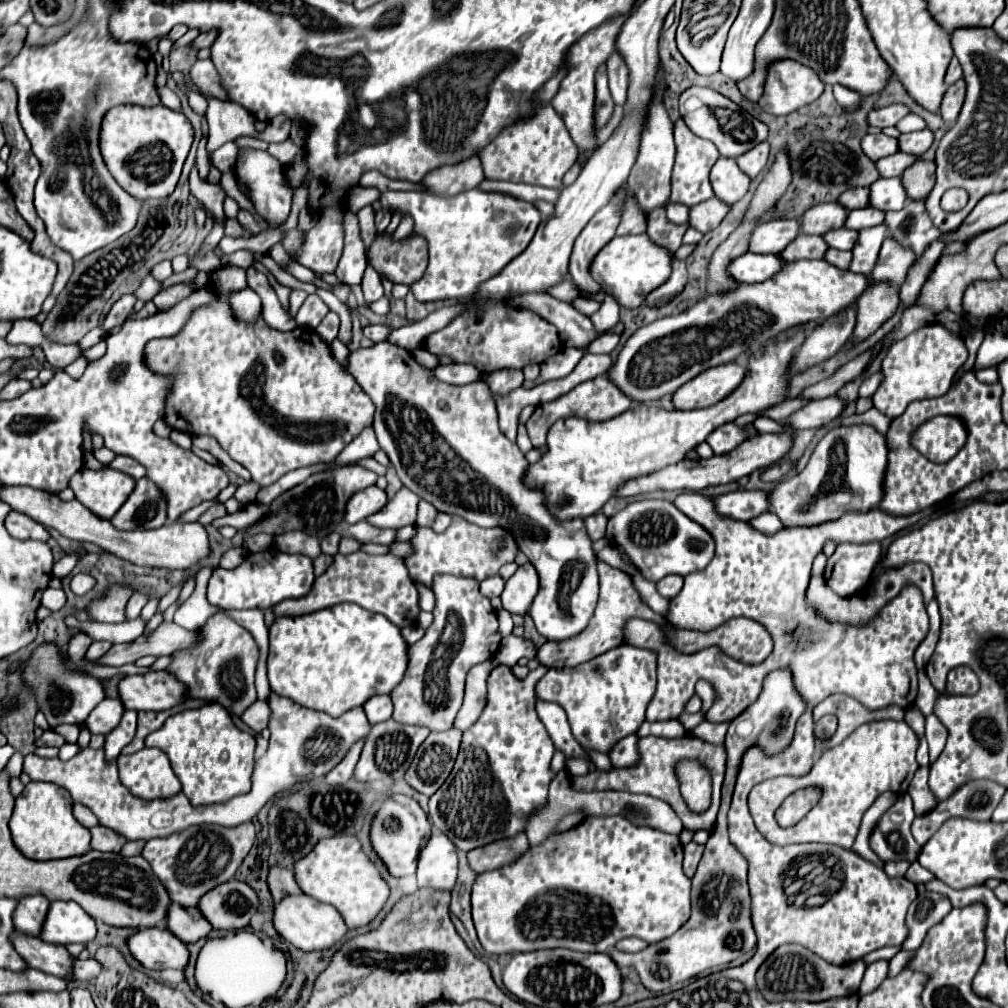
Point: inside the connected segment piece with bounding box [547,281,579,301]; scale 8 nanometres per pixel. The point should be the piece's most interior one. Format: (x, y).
(564, 291)

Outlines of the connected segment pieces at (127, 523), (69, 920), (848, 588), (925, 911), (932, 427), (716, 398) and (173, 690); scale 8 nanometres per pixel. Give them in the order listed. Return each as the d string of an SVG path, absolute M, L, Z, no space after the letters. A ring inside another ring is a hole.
M143 477L137 481L135 491L125 505L111 517L113 525L121 531L129 529L157 529L167 523L167 501L161 489Z
M55 901L49 905L39 939L55 945L85 945L95 937L95 933L95 919L89 917L75 901Z
M839 543L835 553L827 557L827 585L841 597L859 593L871 577L873 565L881 559L881 543Z
M931 891L919 893L919 897L909 905L907 927L911 931L903 943L903 949L917 949L923 943L927 931L937 921L941 921L951 909L953 909L953 905L945 895L931 893Z
M933 417L923 423L913 435L913 447L917 447L927 459L935 463L947 463L967 441L967 429L957 417Z
M727 363L699 373L693 381L687 381L677 393L673 393L675 409L697 409L709 407L725 399L733 389L739 387L747 369L739 363Z
M167 671L127 675L117 685L121 703L133 711L165 711L185 701L185 687Z

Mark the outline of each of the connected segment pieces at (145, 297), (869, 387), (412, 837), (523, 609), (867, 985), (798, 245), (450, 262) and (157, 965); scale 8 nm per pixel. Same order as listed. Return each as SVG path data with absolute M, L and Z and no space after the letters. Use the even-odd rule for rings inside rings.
M151 275L141 283L141 287L135 291L135 297L137 299L141 299L141 301L151 301L153 297L155 297L155 293L159 291L159 287L161 287L161 283L157 283Z
M875 373L875 375L867 375L863 377L863 383L861 383L861 389L859 389L859 395L861 397L871 397L877 391L879 387L879 381L881 381L881 373Z
M407 795L387 797L381 809L375 813L371 831L369 831L373 851L377 853L377 857L383 861L383 865L393 877L405 877L405 875L415 873L419 851L425 847L425 841L429 839L429 835L431 835L431 823L425 811L419 807L415 799Z
M531 563L521 565L507 581L505 581L505 589L501 593L501 601L503 607L509 613L517 613L517 615L525 615L529 611L529 605L533 601L533 597L537 595L539 589L539 577L537 571L533 569Z
M873 961L871 965L867 965L863 983L859 987L859 995L867 995L875 991L883 983L885 977L887 977L887 961Z
M799 233L779 255L785 261L799 261L799 259L823 259L827 251L827 245L817 235L805 235Z
M481 189L463 191L453 197L437 197L421 191L385 191L381 197L383 209L411 215L411 235L427 241L429 265L423 277L411 285L411 293L421 303L465 299L477 293L483 281L495 277L513 257L525 251L541 223L541 213L531 203Z
M163 927L139 929L135 935L127 937L125 943L133 959L145 969L183 969L189 961L185 943Z

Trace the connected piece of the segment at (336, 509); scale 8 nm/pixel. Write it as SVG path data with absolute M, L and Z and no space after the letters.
M361 465L355 467L339 467L333 471L323 471L323 473L313 473L305 483L289 489L281 497L277 497L271 503L271 513L251 527L247 533L271 533L271 535L281 535L287 531L305 531L309 535L315 535L319 539L327 537L329 533L337 531L343 525L343 515L345 515L345 505L349 497L369 485L375 485L377 475Z

